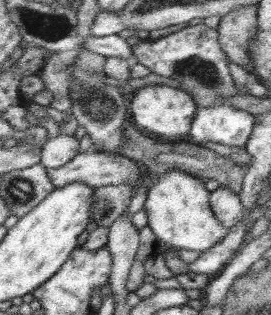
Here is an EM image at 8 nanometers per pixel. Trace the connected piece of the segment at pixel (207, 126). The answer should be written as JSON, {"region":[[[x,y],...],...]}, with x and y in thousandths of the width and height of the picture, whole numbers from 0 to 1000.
{"region":[[[731,333],[701,400],[697,444],[749,460],[801,451],[819,463],[900,470],[937,406],[941,368],[849,333]]]}

